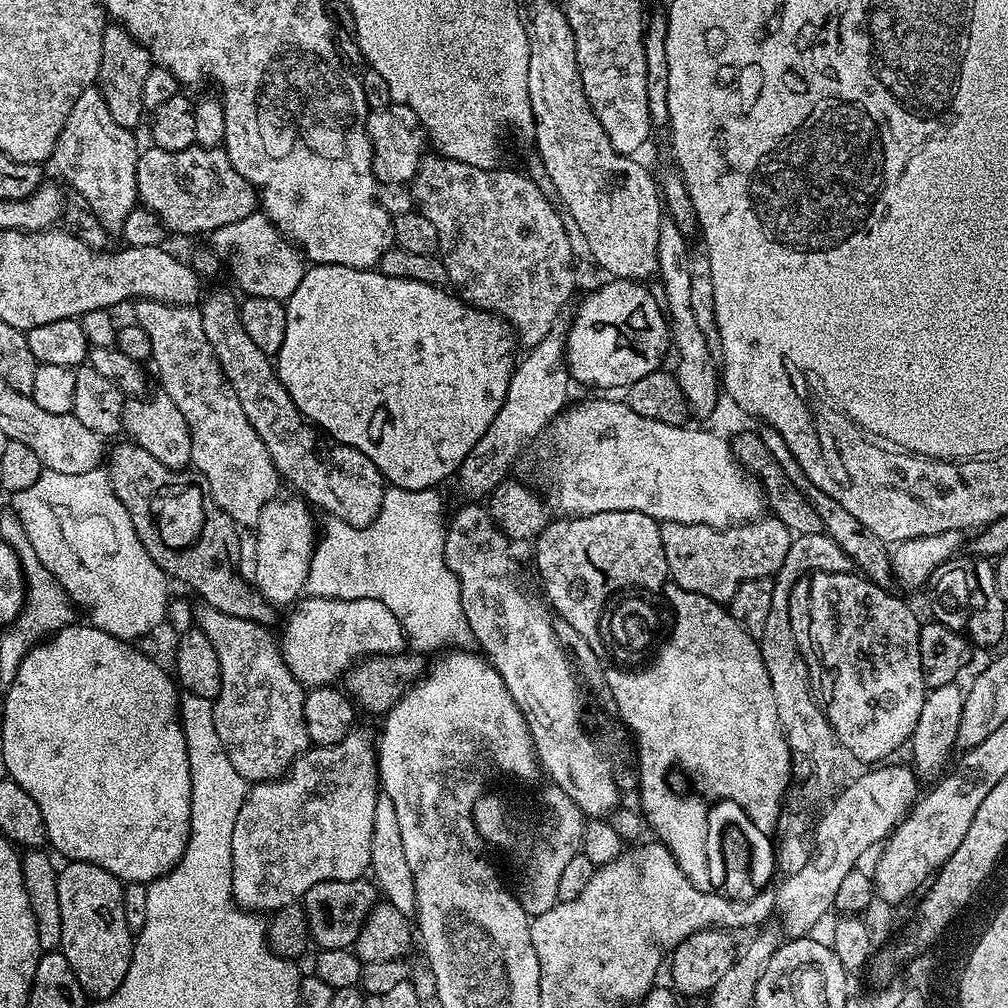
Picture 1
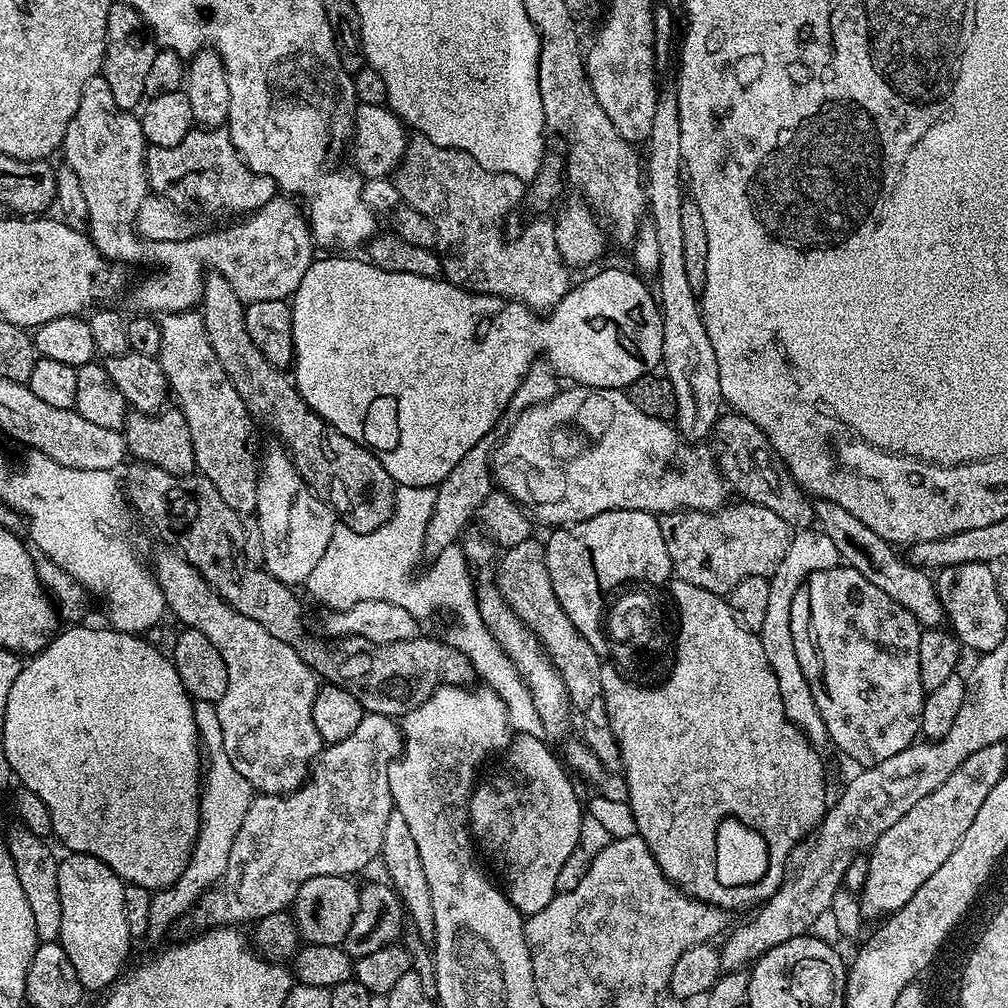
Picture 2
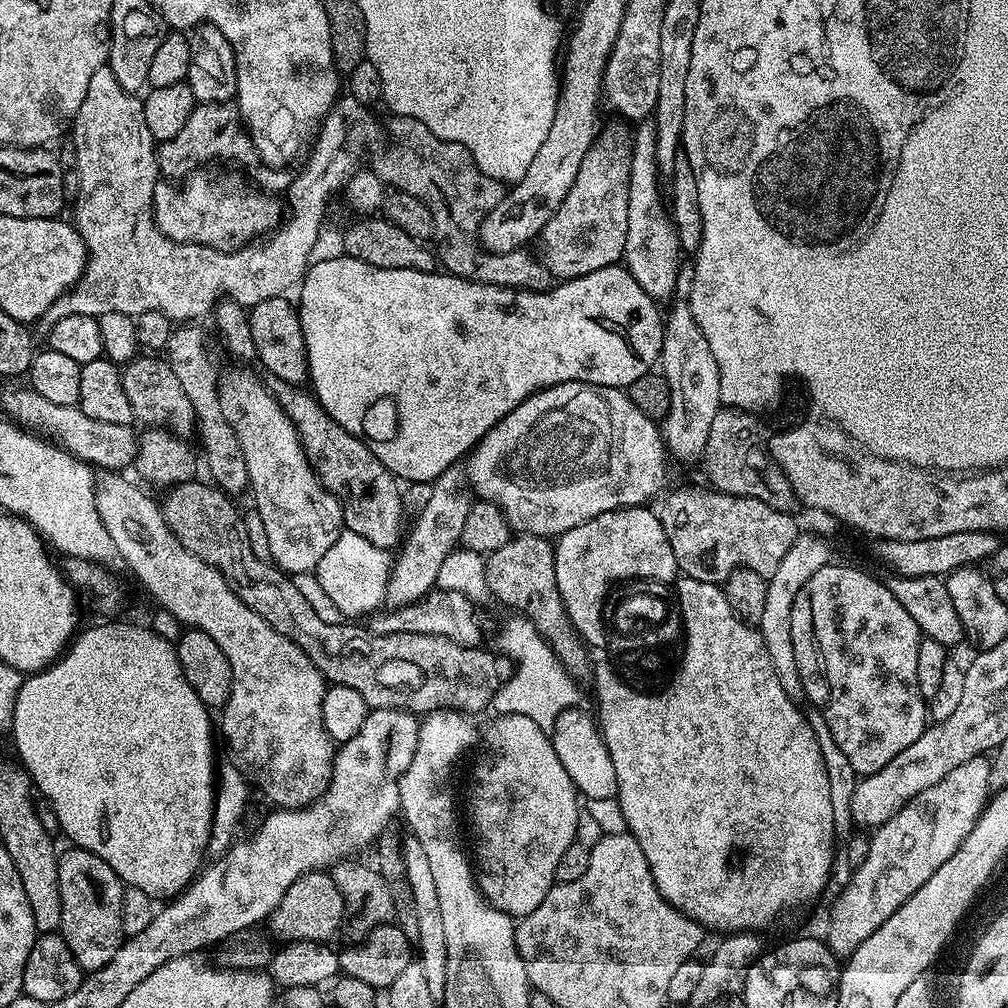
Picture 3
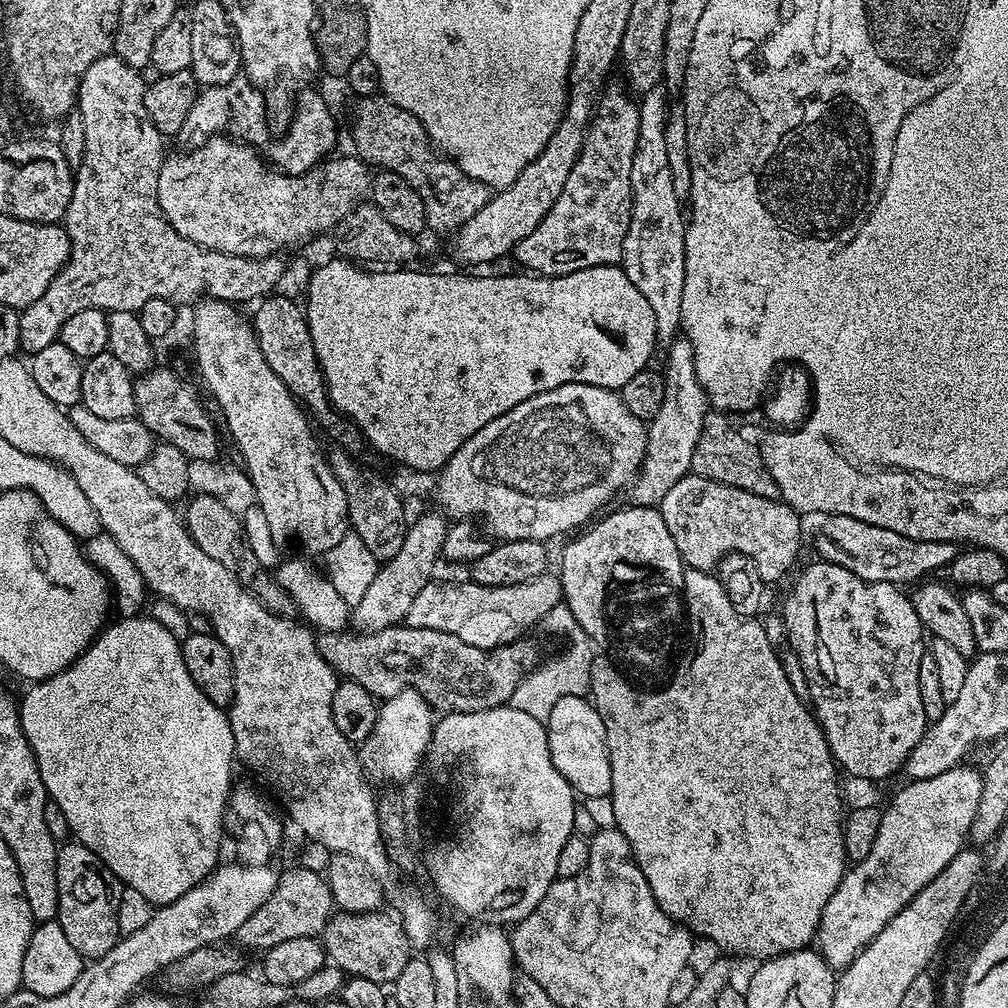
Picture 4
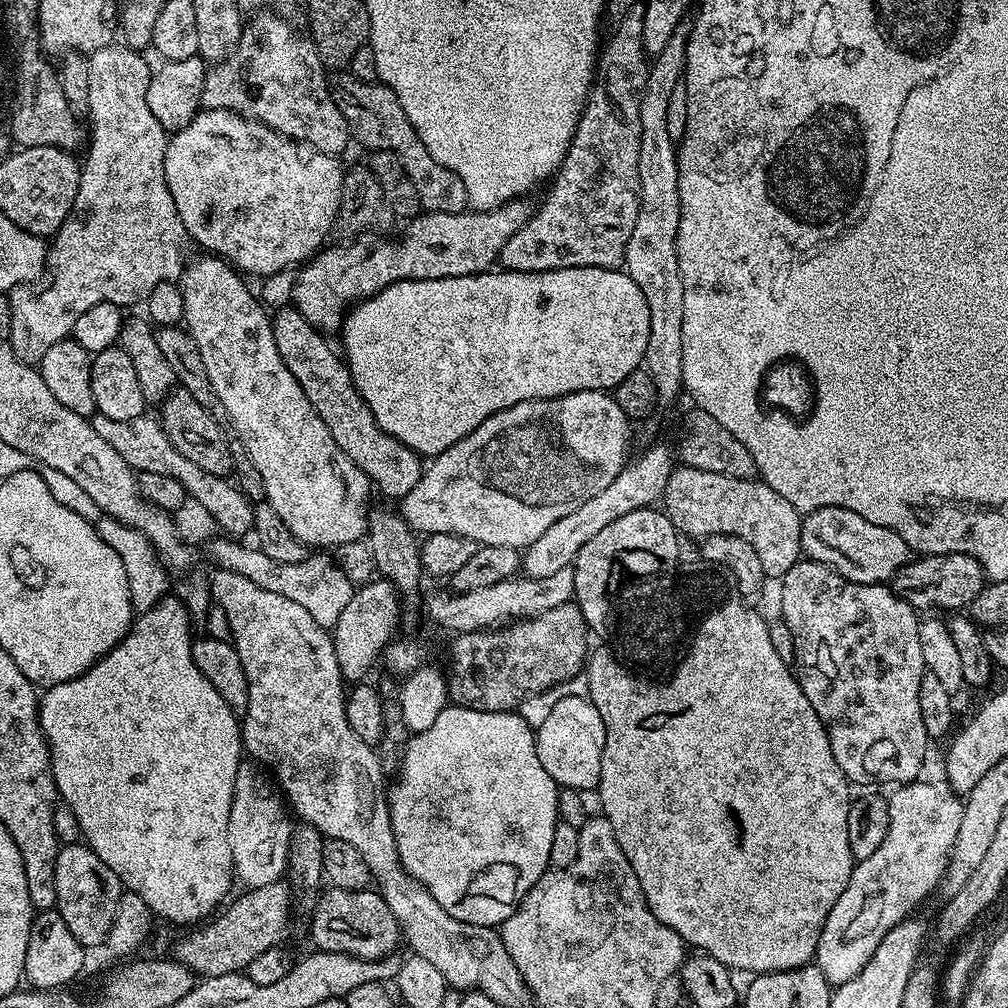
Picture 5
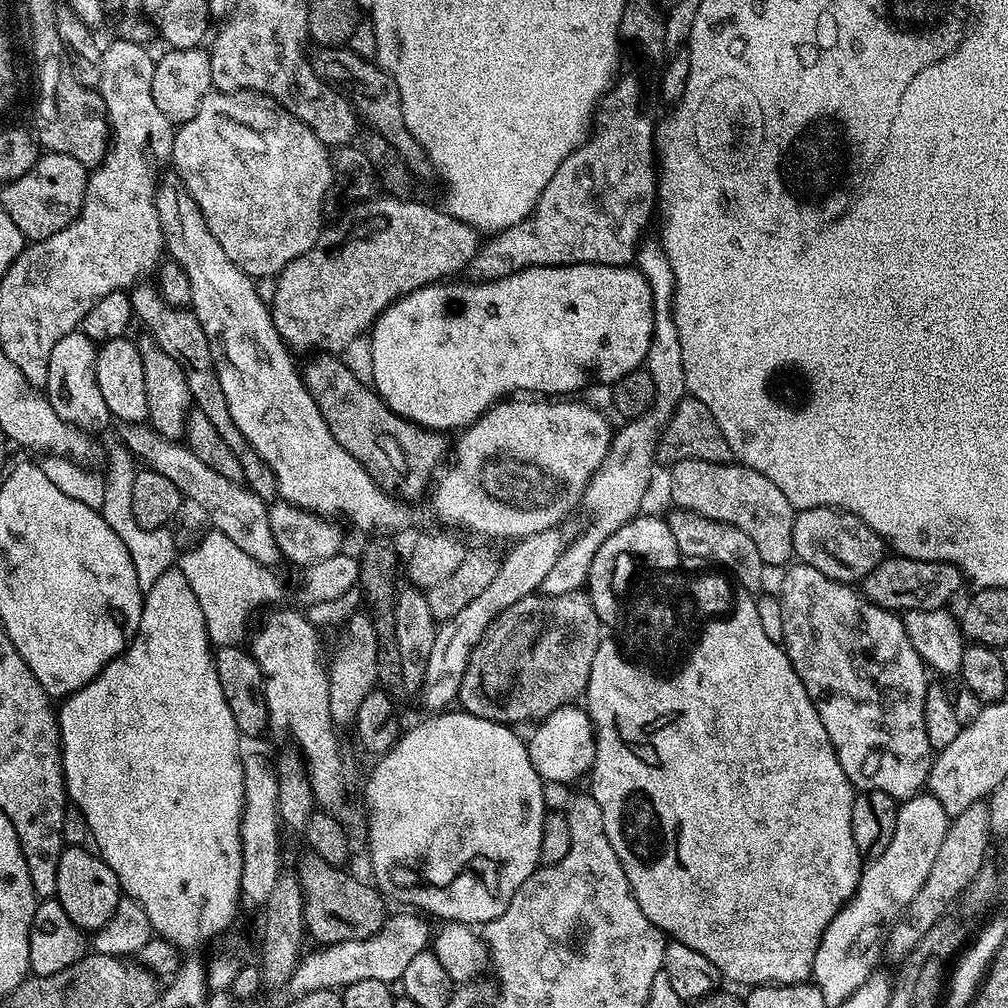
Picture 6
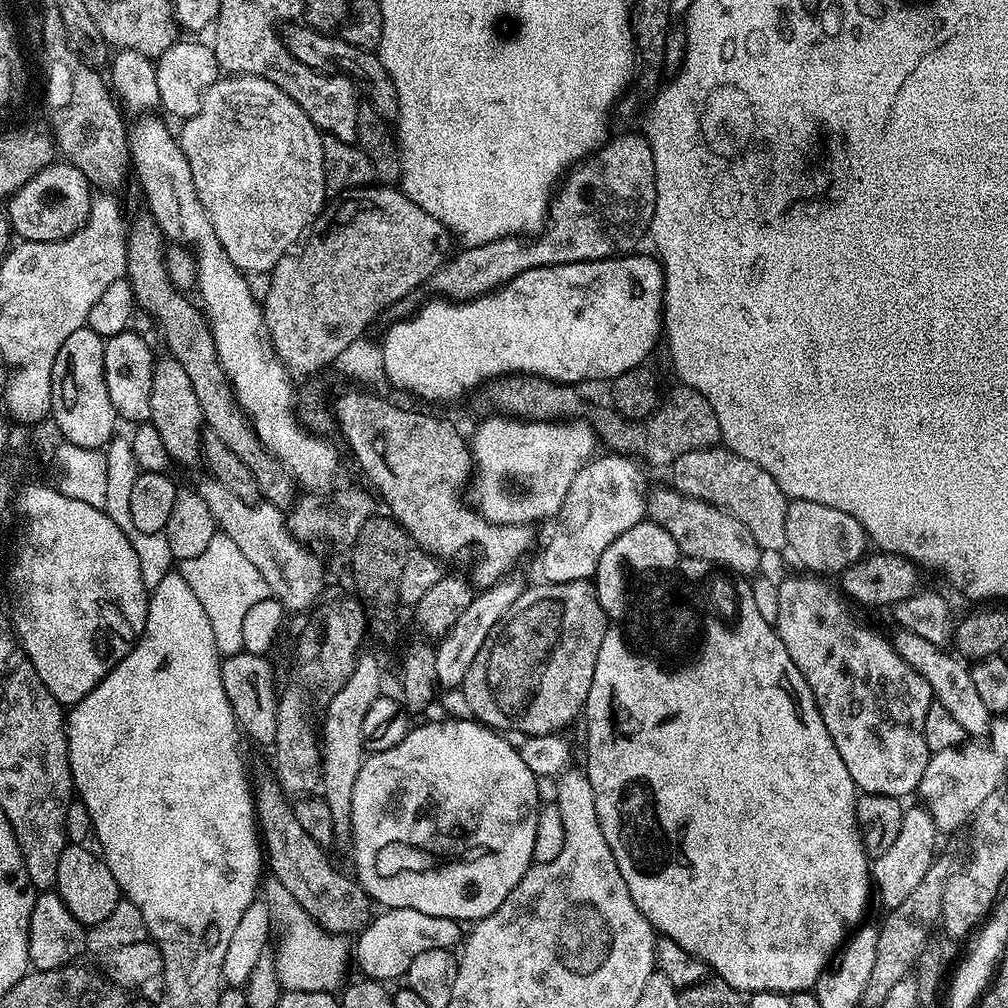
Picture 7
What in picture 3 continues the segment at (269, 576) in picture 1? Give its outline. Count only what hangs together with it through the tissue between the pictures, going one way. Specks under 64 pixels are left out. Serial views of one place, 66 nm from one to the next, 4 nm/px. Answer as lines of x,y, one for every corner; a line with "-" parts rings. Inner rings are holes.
224,372
220,377
220,401
222,402
222,414
226,418
226,422
238,422
238,438
242,438
242,454
246,458
246,470
248,471
248,482
250,485
250,493
256,499
254,510
262,518
262,523
266,528
266,537
269,543
269,554
271,556
271,563
275,564
282,572
295,574
298,572
312,572
318,566
318,562
322,558
322,554
326,554
326,550
330,550
330,546
334,546
334,542
340,537
340,533
344,528
344,509
341,508
339,500
336,499
334,493
329,492
325,488
324,483
316,477
316,472
312,468
312,463
306,458
302,442
298,438
298,430
294,426
294,422
290,422
290,418
286,414
286,410
282,410
282,406
271,396
266,398
266,394
258,388
258,382
261,379
257,373
252,372
-
252,400
266,400
266,404
262,402
262,406
250,406

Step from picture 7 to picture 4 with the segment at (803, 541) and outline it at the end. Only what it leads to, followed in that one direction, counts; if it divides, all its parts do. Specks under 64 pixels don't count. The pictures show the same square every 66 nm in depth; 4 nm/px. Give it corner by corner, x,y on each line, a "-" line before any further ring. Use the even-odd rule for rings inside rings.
829,515
825,520
828,521
816,532
819,559
842,566
866,582
915,585
931,577
928,576
931,572
936,572
939,568
940,571
947,569
958,555
957,545
950,542
922,542
918,538
906,538
906,534
886,530
886,526
870,526
870,522
853,516

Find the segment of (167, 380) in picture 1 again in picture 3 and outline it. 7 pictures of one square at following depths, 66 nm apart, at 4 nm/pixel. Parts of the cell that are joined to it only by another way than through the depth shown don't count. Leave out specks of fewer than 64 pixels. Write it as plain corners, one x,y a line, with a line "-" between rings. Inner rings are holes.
180,326
173,331
166,349
168,365
174,370
174,375
186,390
186,398
190,398
190,406
194,406
196,415
196,427
199,447
202,449
202,460
208,463
208,472
216,487
229,494
237,494
249,487
248,471
246,470
246,458
242,454
242,446
238,442
238,434
226,422
222,414
222,402
220,401
220,377
216,372
216,364
208,353
208,344
204,341
202,333
196,326

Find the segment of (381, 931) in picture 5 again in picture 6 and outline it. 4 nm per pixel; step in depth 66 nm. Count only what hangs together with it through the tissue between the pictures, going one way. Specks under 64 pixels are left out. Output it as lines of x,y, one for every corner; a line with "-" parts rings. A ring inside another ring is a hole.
313,854
302,857
298,865
301,890
304,892
304,927
307,935
317,940
317,945
368,939
379,931
386,919
385,897
371,883
363,884
344,872
-
339,924
348,928
336,928
-
355,924
364,924
364,928
352,928

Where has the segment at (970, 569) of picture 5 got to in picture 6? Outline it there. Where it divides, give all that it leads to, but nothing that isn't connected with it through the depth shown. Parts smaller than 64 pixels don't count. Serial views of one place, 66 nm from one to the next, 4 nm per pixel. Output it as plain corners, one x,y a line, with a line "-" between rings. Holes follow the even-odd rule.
899,554
889,555
878,567
870,570
870,574
862,577
864,597
871,604
893,610
943,608
950,605
965,584
965,576
955,564
946,564
943,560
915,560

